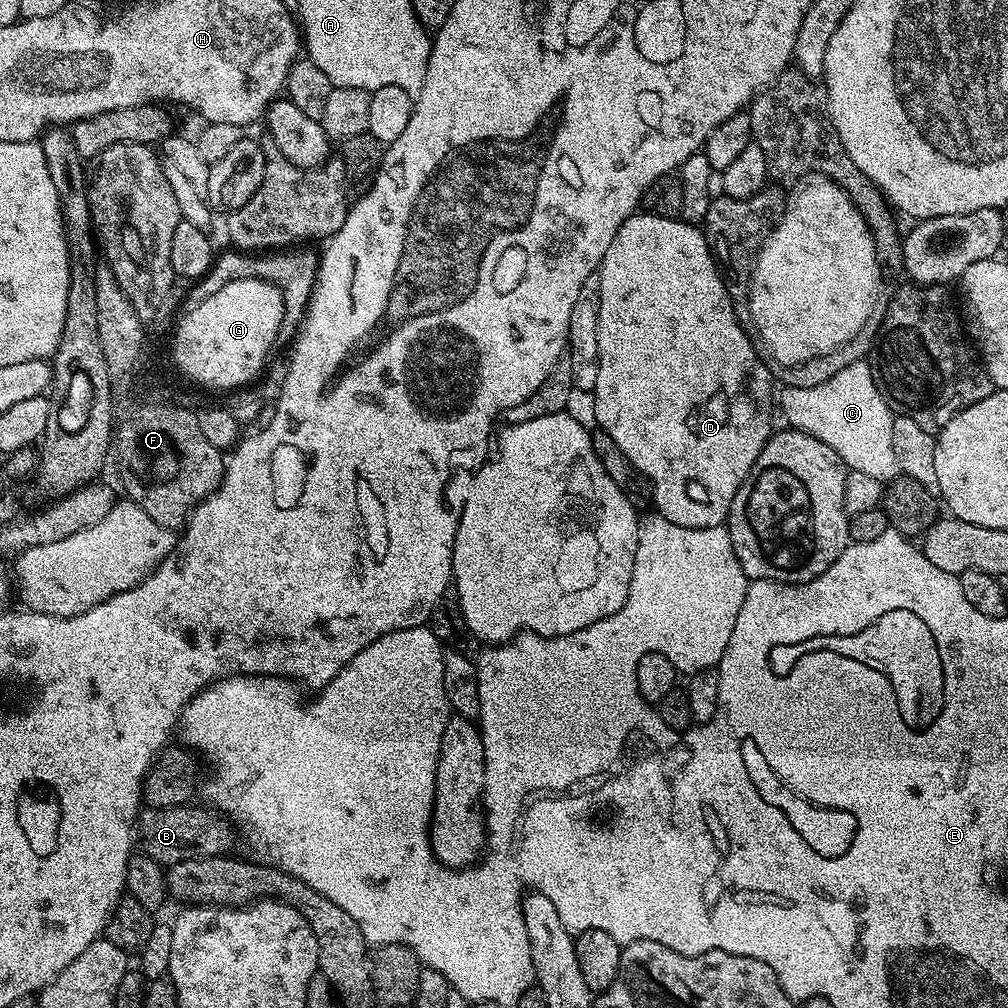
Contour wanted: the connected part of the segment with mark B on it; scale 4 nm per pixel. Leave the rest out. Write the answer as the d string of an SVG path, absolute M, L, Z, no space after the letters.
M145 807L138 817L138 848L143 855L154 858L154 862L171 866L186 862L190 858L210 858L231 853L234 828L221 813L211 807L192 808Z

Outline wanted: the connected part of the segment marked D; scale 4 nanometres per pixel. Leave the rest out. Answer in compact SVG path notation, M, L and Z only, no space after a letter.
M640 210L614 234L614 242L602 258L598 269L600 274L600 305L598 306L598 382L594 389L594 414L599 428L606 430L614 443L622 449L622 454L630 458L630 462L650 485L650 500L655 511L665 516L670 522L687 528L719 528L727 521L730 502L734 502L734 494L742 486L742 482L750 474L754 462L758 462L758 454L766 446L768 437L774 431L772 425L772 408L774 412L774 377L760 355L753 337L745 332L738 319L737 306L728 297L724 278L703 231L697 225L688 223L683 218L671 220L657 216L655 211Z

